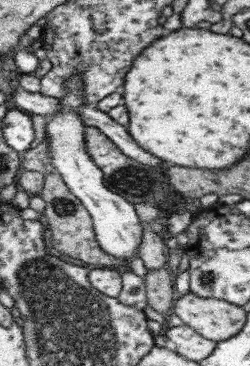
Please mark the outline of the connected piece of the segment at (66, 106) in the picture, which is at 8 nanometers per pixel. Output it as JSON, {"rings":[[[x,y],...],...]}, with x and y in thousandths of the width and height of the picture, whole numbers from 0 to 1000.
{"rings":[[[316,208],[284,213],[264,230],[268,251],[232,270],[240,298],[216,314],[180,311],[184,336],[176,369],[192,388],[192,421],[216,462],[240,475],[240,486],[264,503],[272,522],[312,541],[312,549],[344,568],[364,596],[368,626],[384,648],[392,675],[456,708],[480,708],[488,719],[480,740],[516,740],[516,724],[552,689],[552,669],[568,658],[568,617],[540,587],[536,563],[512,555],[484,533],[424,516],[408,500],[408,470],[340,413],[328,325],[312,320],[312,290],[336,290],[328,251],[316,249],[324,224]]]}

